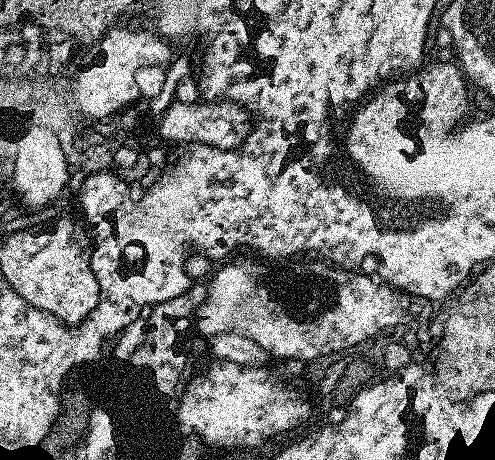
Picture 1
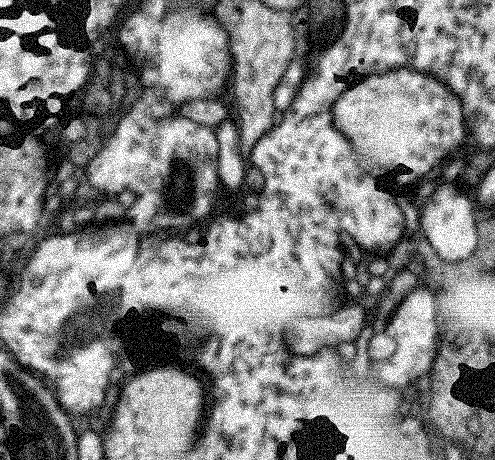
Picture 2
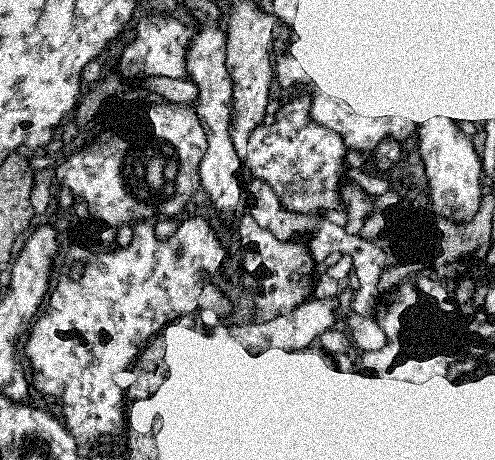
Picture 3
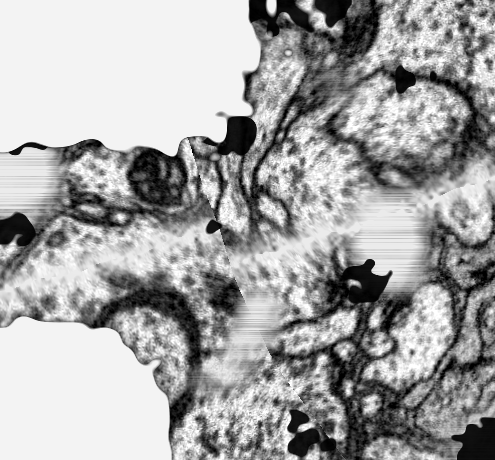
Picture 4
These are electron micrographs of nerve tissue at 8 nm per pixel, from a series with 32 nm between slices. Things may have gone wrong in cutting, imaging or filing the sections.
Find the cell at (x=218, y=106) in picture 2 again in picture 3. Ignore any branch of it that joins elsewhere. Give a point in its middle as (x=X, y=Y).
(x=184, y=91)

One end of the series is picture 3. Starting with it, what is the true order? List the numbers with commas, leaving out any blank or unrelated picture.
3, 4, 1, 2

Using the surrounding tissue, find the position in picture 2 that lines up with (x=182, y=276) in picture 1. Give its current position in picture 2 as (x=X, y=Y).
(x=261, y=165)

